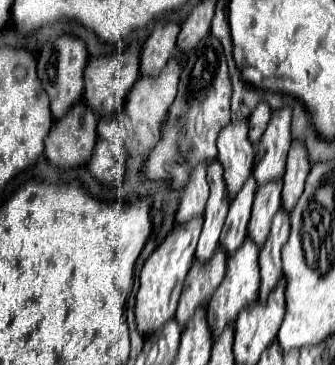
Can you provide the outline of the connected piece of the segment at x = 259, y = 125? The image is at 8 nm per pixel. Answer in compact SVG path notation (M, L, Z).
M260 101L260 103L256 105L256 109L252 111L248 123L250 123L250 141L252 141L254 145L258 143L258 139L260 139L262 133L264 133L264 129L268 127L270 113L272 113L272 111L270 111L270 107L268 107L266 101Z

